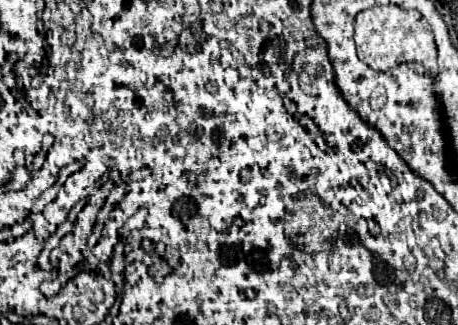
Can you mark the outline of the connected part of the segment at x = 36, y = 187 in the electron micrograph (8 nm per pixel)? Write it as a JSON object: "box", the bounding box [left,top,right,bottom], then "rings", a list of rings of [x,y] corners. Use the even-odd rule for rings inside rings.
{"box":[26,169,57,200],"rings":[[[40,169],[32,173],[32,177],[26,189],[29,196],[35,196],[35,200],[50,186],[56,182],[57,176],[50,174],[49,170]]]}

